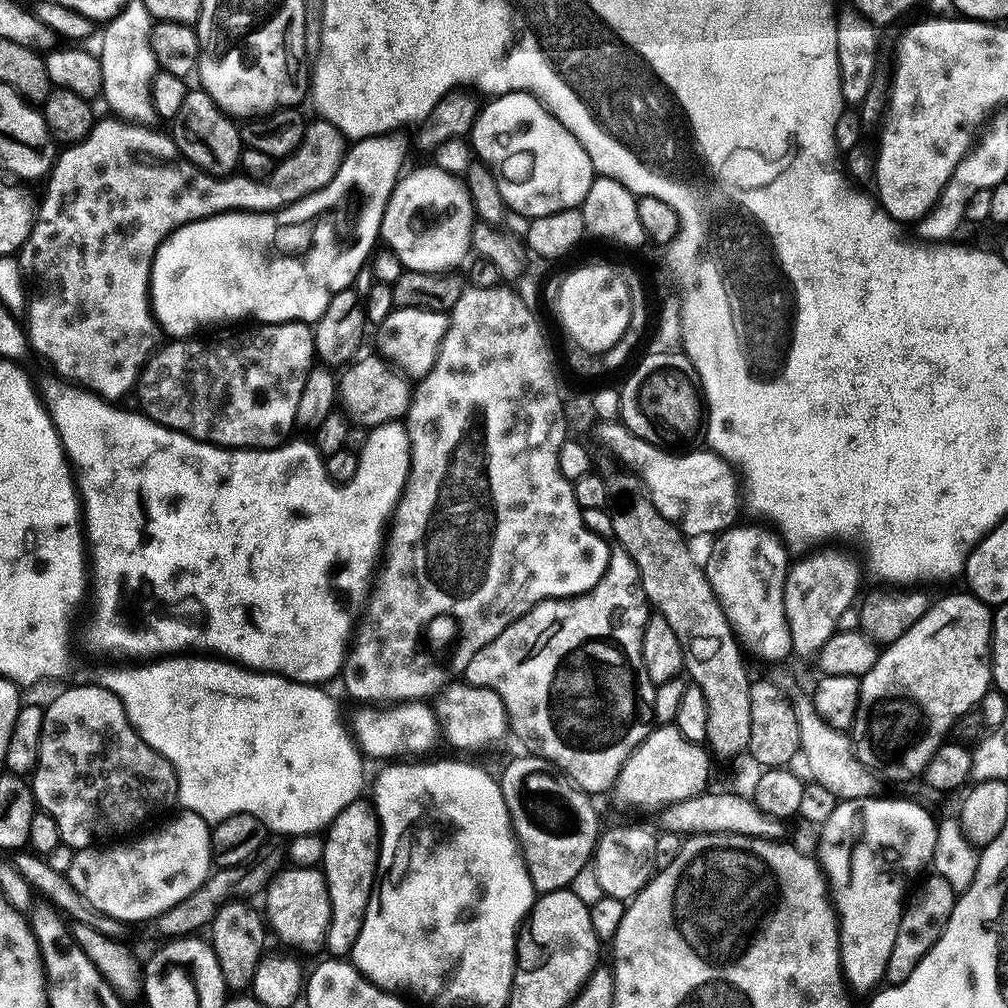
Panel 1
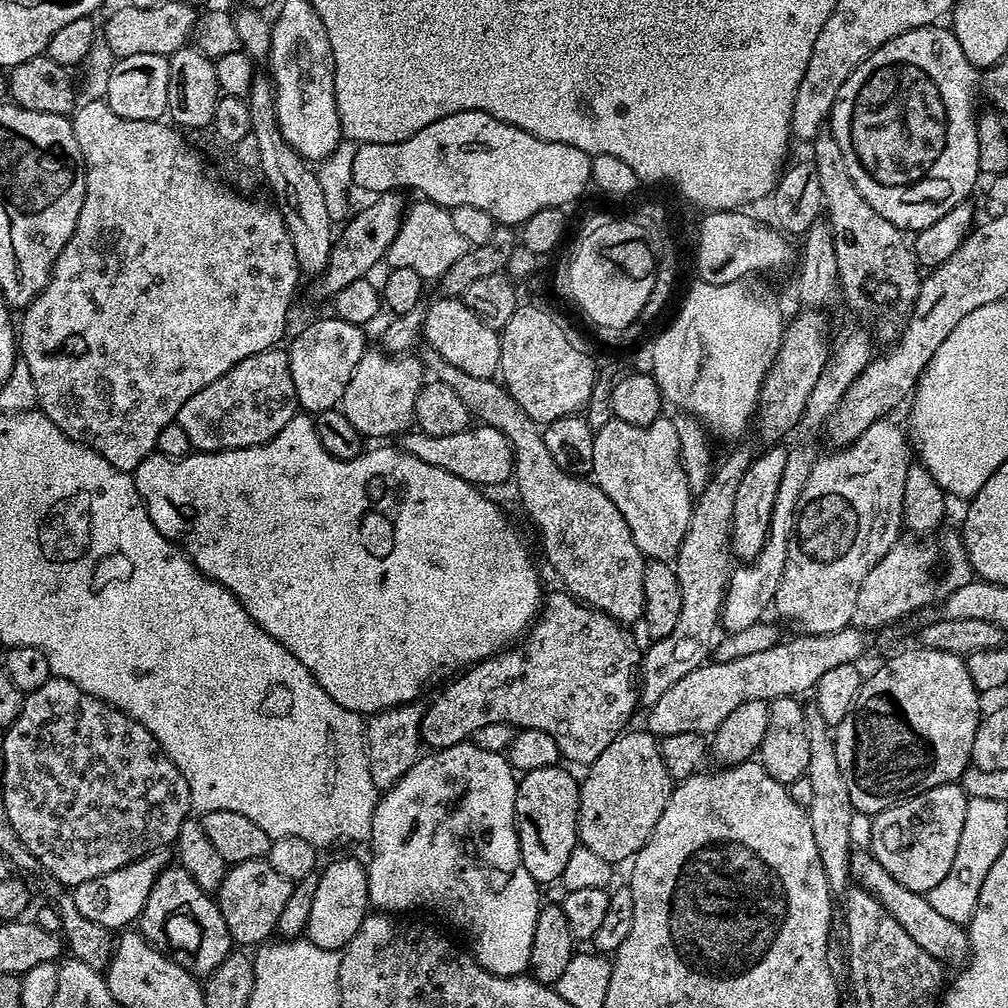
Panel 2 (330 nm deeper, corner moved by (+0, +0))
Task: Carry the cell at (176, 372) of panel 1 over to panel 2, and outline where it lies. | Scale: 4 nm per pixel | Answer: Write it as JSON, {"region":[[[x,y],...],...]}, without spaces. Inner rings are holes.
{"region":[[[283,347],[267,348],[258,354],[250,354],[238,362],[222,378],[210,382],[194,398],[186,398],[182,402],[182,410],[178,410],[174,424],[184,431],[184,436],[198,452],[221,452],[227,448],[249,448],[266,443],[286,422],[290,422],[298,414],[298,405],[294,390],[294,381],[291,378],[288,352]]]}

